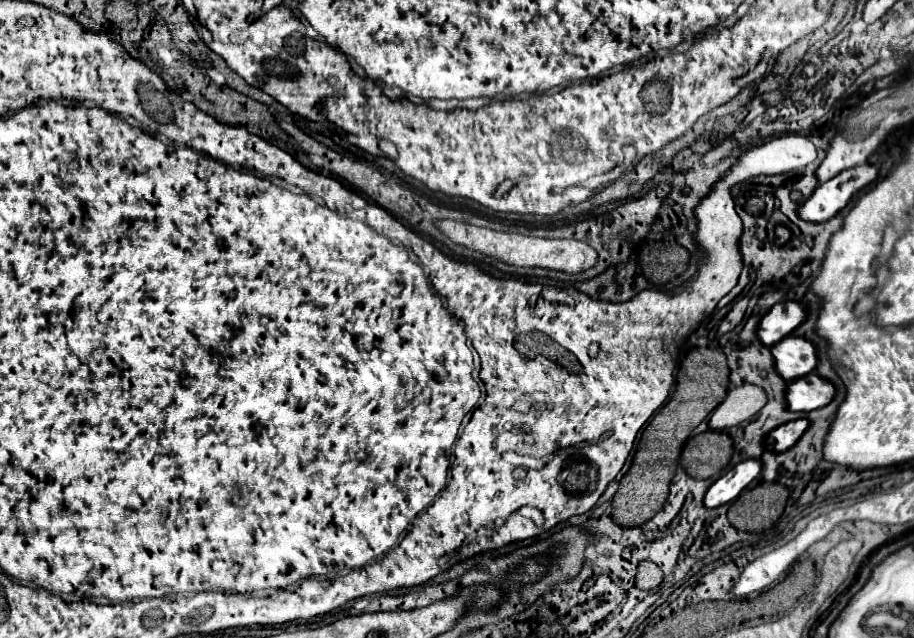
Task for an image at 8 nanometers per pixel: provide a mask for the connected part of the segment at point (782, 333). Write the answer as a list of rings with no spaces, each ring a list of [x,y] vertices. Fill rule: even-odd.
[[[786,301],[774,305],[758,323],[758,341],[766,347],[776,345],[780,339],[790,335],[806,317],[806,311],[796,301]]]

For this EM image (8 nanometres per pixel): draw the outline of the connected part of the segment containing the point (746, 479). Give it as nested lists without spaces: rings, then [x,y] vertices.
[[[754,459],[740,461],[710,485],[710,489],[704,495],[704,507],[714,509],[736,499],[750,485],[750,481],[756,479],[760,471],[762,471],[760,461],[754,461]]]

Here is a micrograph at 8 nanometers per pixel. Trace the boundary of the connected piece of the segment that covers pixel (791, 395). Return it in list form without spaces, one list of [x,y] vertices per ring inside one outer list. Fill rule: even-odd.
[[[816,373],[804,375],[786,387],[786,407],[790,411],[808,413],[828,405],[834,397],[834,387]]]

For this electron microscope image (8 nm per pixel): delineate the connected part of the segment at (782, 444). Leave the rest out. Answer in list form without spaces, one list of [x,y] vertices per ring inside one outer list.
[[[796,419],[796,421],[788,421],[776,429],[772,429],[768,435],[766,435],[766,441],[764,441],[764,447],[768,451],[774,451],[774,453],[780,453],[784,449],[790,449],[796,439],[802,437],[802,433],[806,431],[808,427],[808,419]]]

